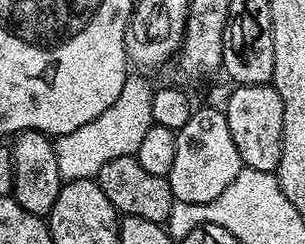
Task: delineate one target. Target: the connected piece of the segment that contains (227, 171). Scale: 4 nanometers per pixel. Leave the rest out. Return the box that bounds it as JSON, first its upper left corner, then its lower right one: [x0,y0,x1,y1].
[169,106,243,204]

